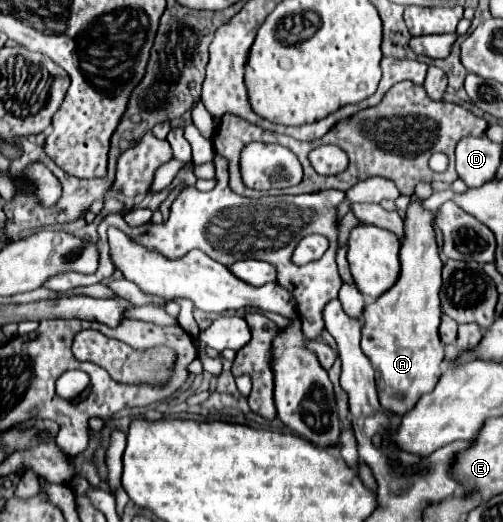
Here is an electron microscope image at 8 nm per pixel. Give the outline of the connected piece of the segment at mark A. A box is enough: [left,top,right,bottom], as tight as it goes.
[362,201,444,415]

